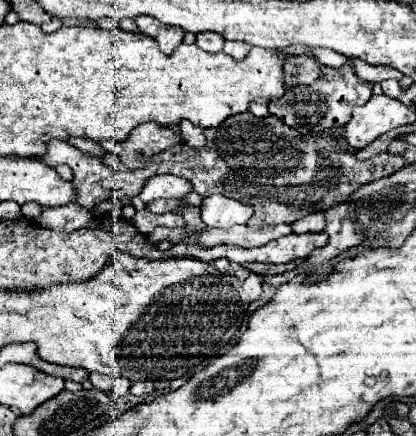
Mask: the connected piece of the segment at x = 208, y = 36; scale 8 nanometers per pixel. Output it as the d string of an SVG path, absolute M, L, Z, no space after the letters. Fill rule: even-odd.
M197 33L197 47L207 53L221 53L225 39L219 33Z

